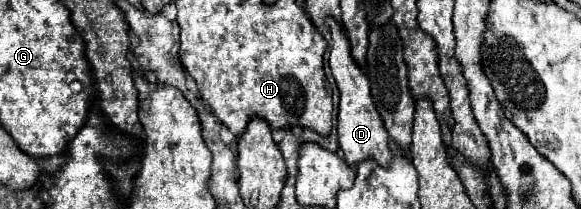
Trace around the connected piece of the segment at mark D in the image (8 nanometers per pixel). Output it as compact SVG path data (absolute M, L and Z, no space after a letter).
M331 17L327 19L327 23L331 29L331 37L333 37L329 65L331 65L333 77L337 81L337 87L339 87L339 95L341 95L339 113L337 113L337 131L339 131L339 147L343 151L343 159L351 167L355 167L357 163L361 163L365 159L377 159L377 163L381 163L381 167L385 167L385 163L389 163L389 159L391 159L389 135L375 109L375 103L373 103L373 97L369 91L369 79L365 77L361 67L357 67L357 63L353 63L353 57L349 51L349 41L347 41L343 29Z

